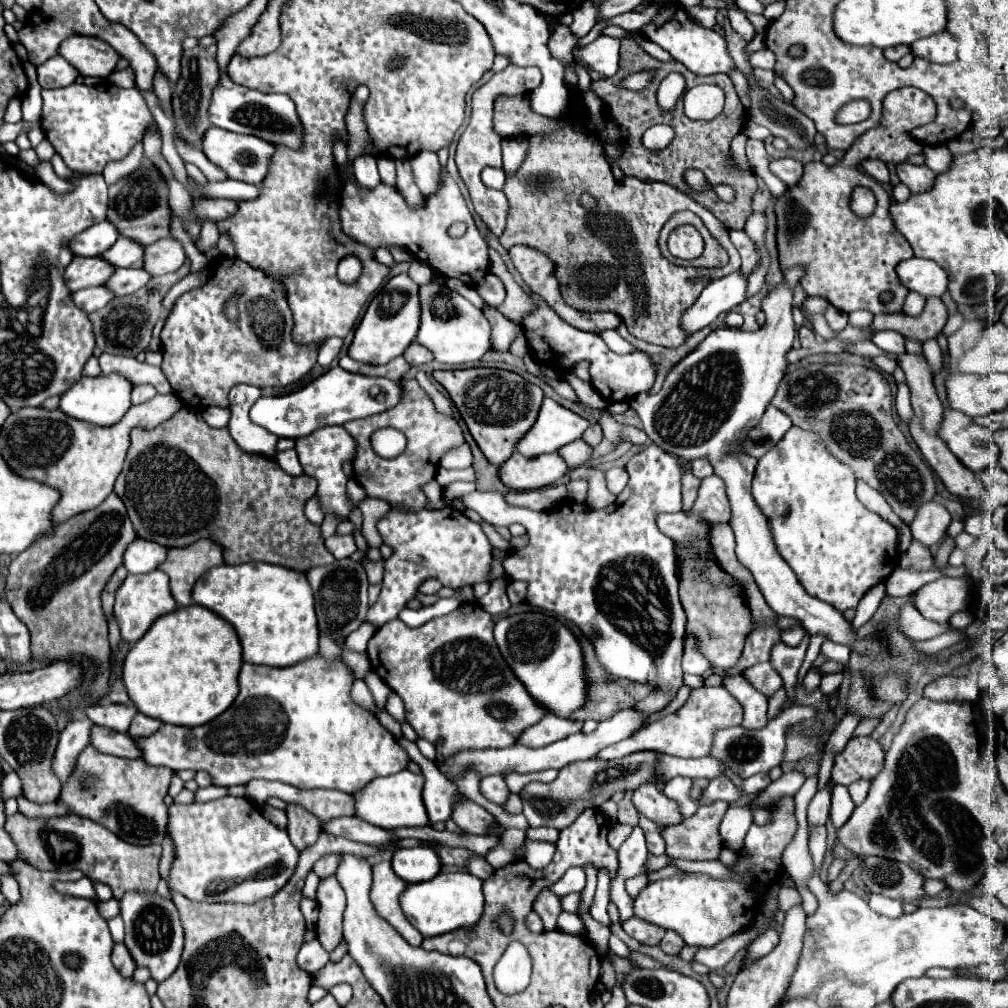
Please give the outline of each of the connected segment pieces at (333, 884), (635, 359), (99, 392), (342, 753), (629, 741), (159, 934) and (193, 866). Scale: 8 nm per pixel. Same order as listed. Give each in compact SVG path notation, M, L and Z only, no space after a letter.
M328 876L320 880L316 900L320 906L316 934L324 949L330 953L342 940L342 912L346 907L345 892L334 876Z
M530 294L530 300L534 302L534 308L532 312L522 316L520 326L526 334L528 348L532 350L536 360L544 364L554 364L560 372L572 372L578 362L588 360L592 386L602 394L604 400L612 400L612 402L626 402L634 398L636 394L648 392L652 388L656 366L648 354L644 352L632 352L626 356L614 354L598 334L580 332L578 328L572 328L570 324L566 324L556 312L552 312L552 308L544 302L542 296Z
M108 374L108 376L96 376L96 378L86 378L82 376L62 398L60 398L60 410L76 420L90 422L96 426L114 426L122 420L126 410L132 406L130 404L130 392L132 384L126 384L122 376Z
M320 654L288 668L242 664L238 676L240 692L224 714L194 728L162 724L154 736L148 736L148 740L136 738L136 742L144 748L144 760L148 764L188 764L190 770L198 770L194 766L202 766L202 770L206 770L218 786L246 784L254 778L262 778L294 784L296 788L334 788L342 792L356 792L378 776L390 776L404 770L410 758L406 750L398 746L396 738L376 720L376 716L350 700L348 692L352 682L354 678L340 658L328 662Z
M702 686L692 690L688 702L682 708L656 720L631 737L602 749L596 758L610 761L644 750L662 750L666 754L682 758L702 758L712 752L716 730L740 726L742 720L744 720L742 704L724 686L712 686L712 688Z
M126 892L120 900L120 914L126 928L124 944L130 950L136 966L148 968L152 980L164 982L176 970L184 942L184 932L180 928L180 918L174 902L164 900L158 894L148 896L144 892Z
M224 796L210 802L172 804L166 834L174 842L174 864L164 878L168 888L194 902L252 904L274 896L292 878L300 852L284 828L276 828L246 798Z

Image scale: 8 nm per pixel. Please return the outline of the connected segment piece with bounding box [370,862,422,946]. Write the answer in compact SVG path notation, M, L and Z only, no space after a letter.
M378 862L372 866L372 888L370 888L370 900L378 912L378 916L382 916L408 944L412 946L420 946L422 944L422 936L416 928L412 928L412 924L404 918L400 904L398 904L398 896L400 892L404 892L406 882L400 880L394 872L390 862Z

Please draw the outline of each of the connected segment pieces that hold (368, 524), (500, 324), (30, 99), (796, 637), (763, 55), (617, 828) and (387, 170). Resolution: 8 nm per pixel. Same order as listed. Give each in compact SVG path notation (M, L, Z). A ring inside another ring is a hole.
M364 498L358 504L362 516L364 516L364 524L362 524L362 534L368 542L370 548L380 548L382 546L382 538L376 532L376 522L390 510L388 504L384 504L382 500L374 500L374 498Z
M486 304L483 313L491 325L490 342L492 350L496 352L508 352L508 348L518 333L519 325L507 320L497 309Z
M29 61L24 62L23 66L30 88L21 101L22 119L29 122L38 121L42 112L42 88L37 80L36 67Z
M796 625L788 630L781 631L781 640L792 647L797 647L805 634L805 630L801 625Z
M764 48L762 52L754 52L754 56L750 56L750 62L752 62L752 66L754 68L774 68L774 62L776 62L776 56L774 56L774 52L772 50L768 50L768 48Z
M614 824L612 826L612 830L608 832L608 844L614 848L614 850L618 850L620 848L620 844L628 838L628 834L632 832L632 828L630 826L624 826L624 824Z
M381 155L377 158L377 167L384 184L396 186L396 166L394 160L388 160L388 156Z

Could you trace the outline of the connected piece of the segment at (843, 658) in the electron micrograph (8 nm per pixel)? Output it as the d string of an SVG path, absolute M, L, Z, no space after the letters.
M826 640L826 642L822 644L822 652L826 654L828 660L836 660L836 662L842 662L842 664L846 664L848 658L850 658L848 648L844 648L842 644L832 644L830 640Z

